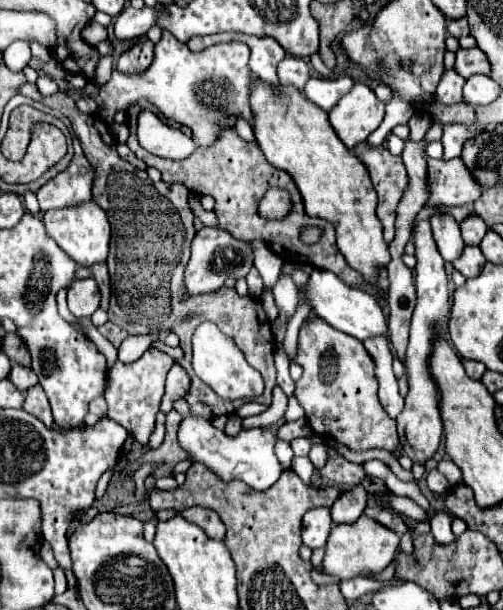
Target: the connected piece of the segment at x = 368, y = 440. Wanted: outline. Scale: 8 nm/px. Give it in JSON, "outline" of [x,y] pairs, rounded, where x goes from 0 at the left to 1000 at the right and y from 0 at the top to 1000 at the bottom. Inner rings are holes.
{"outline":[[[620,521],[596,538],[592,574],[581,593],[604,603],[604,616],[588,626],[584,646],[608,672],[616,695],[624,682],[656,718],[700,738],[763,734],[783,741],[791,728],[787,692],[763,675],[763,669],[755,669],[744,593],[716,557],[684,544],[668,544],[668,538],[644,531],[644,525]]]}

